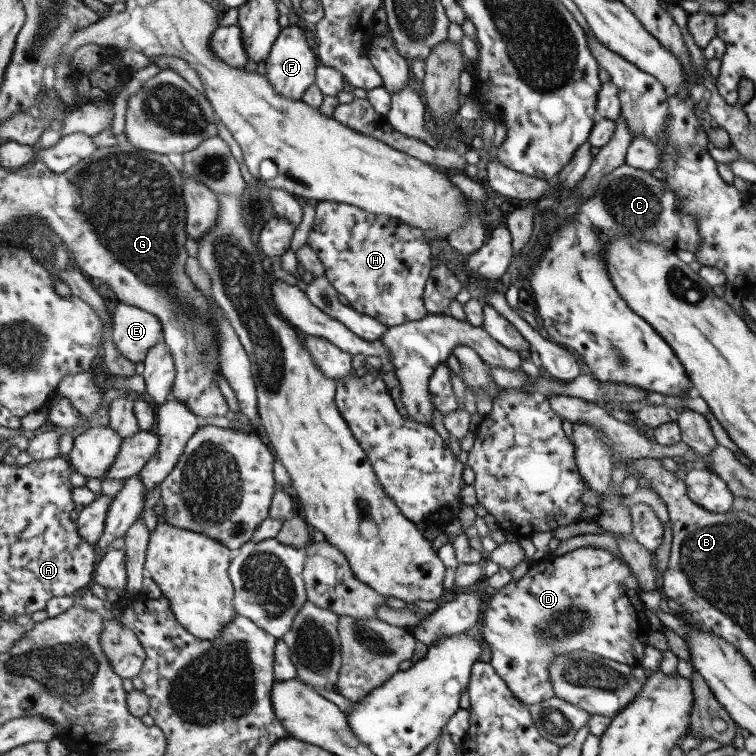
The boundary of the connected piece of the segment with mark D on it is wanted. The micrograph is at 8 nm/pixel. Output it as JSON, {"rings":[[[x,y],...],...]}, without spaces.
{"rings":[[[583,547],[573,549],[566,552],[564,555],[555,557],[547,557],[541,559],[539,562],[532,562],[531,568],[528,572],[518,581],[507,583],[501,589],[491,592],[490,599],[487,604],[487,608],[483,614],[482,625],[480,627],[481,636],[484,641],[488,643],[491,650],[491,657],[489,664],[495,668],[510,685],[511,690],[518,696],[525,704],[532,705],[549,700],[555,697],[555,685],[551,681],[551,662],[557,658],[557,656],[569,656],[571,652],[575,650],[583,650],[587,652],[593,652],[599,654],[599,656],[605,656],[611,660],[628,664],[629,666],[637,666],[641,664],[645,658],[645,654],[649,644],[649,635],[651,633],[649,627],[649,620],[647,619],[647,606],[643,599],[641,599],[641,582],[637,578],[637,574],[631,570],[631,566],[625,563],[623,558],[619,558],[617,554],[605,550],[605,548],[590,548]]]}

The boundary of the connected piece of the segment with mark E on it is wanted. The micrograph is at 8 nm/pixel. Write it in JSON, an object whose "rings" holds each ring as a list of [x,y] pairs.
{"rings":[[[120,301],[113,312],[113,341],[133,363],[145,362],[148,353],[164,340],[163,323],[155,313]]]}

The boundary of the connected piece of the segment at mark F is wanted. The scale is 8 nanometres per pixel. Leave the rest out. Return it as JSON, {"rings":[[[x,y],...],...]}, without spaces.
{"rings":[[[293,22],[285,27],[272,49],[270,59],[265,61],[266,73],[282,96],[290,100],[302,101],[306,91],[315,84],[318,76],[317,56],[309,46],[307,34]]]}

